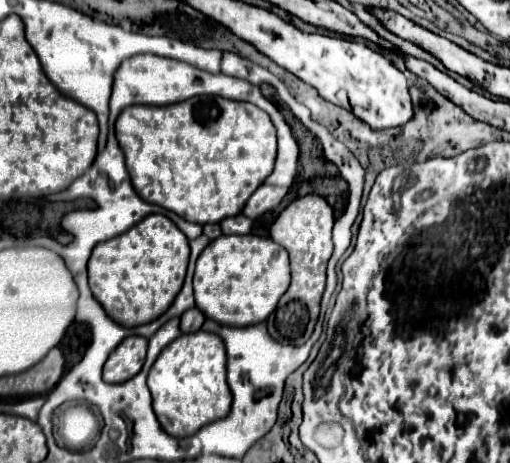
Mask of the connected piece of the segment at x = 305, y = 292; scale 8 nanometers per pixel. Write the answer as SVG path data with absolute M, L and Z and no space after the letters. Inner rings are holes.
M305 195L289 203L271 225L271 239L281 243L291 257L291 285L279 299L277 309L267 319L269 335L283 345L303 345L317 323L319 303L325 289L325 269L333 253L331 229L333 229L333 209L321 195Z

